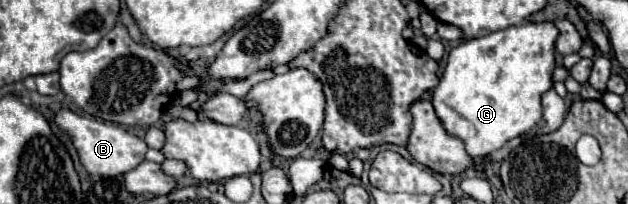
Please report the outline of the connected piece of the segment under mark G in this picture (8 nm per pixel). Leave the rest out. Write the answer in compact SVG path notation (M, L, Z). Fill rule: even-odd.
M526 22L520 26L510 26L506 30L492 32L482 38L464 40L450 50L448 64L444 68L440 84L432 94L432 106L444 130L450 136L460 138L464 142L468 156L472 156L474 160L484 160L492 152L500 150L508 140L528 132L540 120L542 116L540 96L542 92L552 88L556 36L558 30L552 22L540 22L540 24Z

